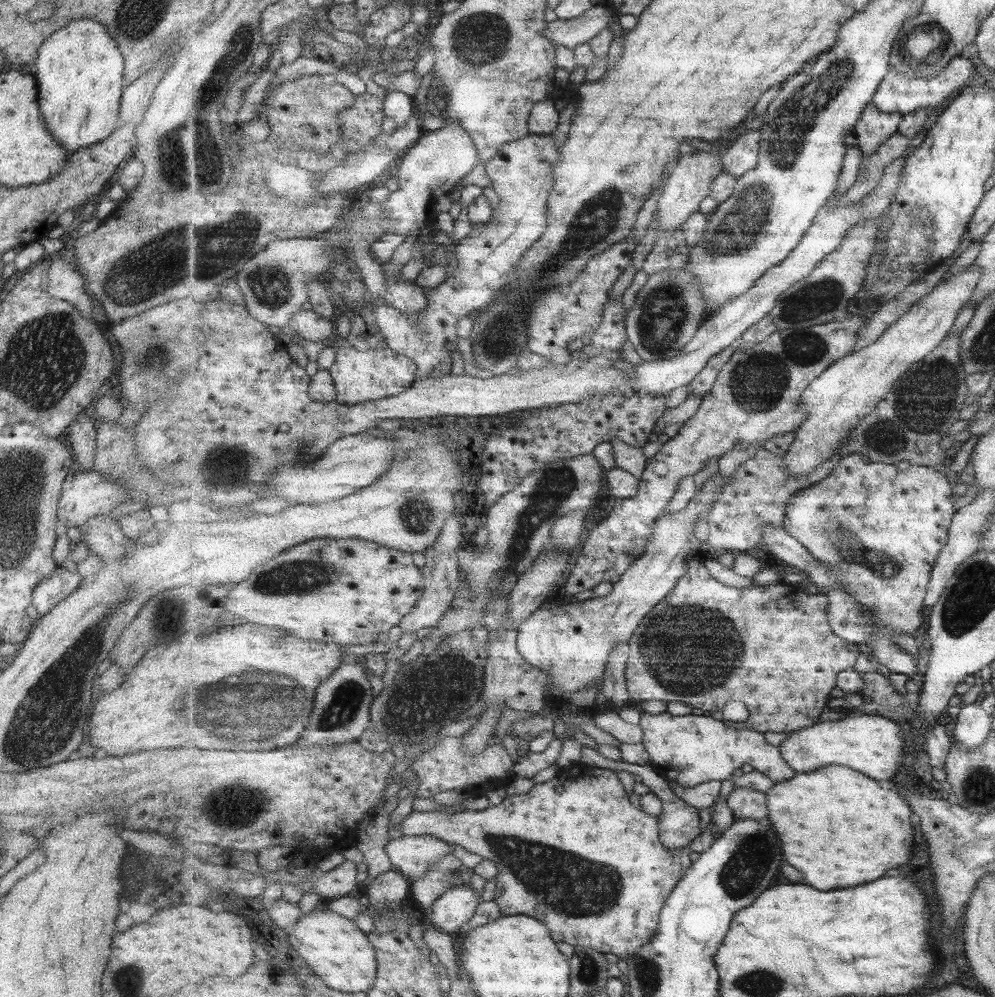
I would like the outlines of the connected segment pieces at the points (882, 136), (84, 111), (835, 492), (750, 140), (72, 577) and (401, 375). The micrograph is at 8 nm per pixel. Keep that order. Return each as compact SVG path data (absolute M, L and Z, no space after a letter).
M871 102L857 121L853 132L849 131L846 148L858 146L862 151L861 158L875 154L890 136L900 132L903 117L904 115L898 112L881 112L881 109Z
M86 18L75 19L53 32L51 36L47 36L47 40L43 40L43 44L39 45L38 55L31 67L36 80L39 113L45 120L49 132L72 156L80 148L94 145L107 138L118 126L119 102L124 89L124 60L119 48L107 34L108 30L95 21Z
M851 454L837 464L827 480L797 491L787 508L784 529L802 542L811 556L826 564L834 578L843 583L843 590L855 597L860 606L865 606L864 610L868 610L872 618L879 620L874 637L866 645L870 647L875 660L891 673L913 677L917 672L914 656L894 639L894 634L903 632L916 635L926 629L929 623L927 588L930 587L934 566L947 545L953 517L958 512L955 497L951 482L939 470L922 465L899 470L893 464L875 462L863 454Z
M761 130L740 135L723 155L724 170L737 178L758 167L761 152Z
M55 567L46 577L39 580L32 592L32 604L38 617L46 615L60 600L77 590L82 580L79 573L63 567Z
M368 297L367 302L351 314L350 333L343 337L335 334L330 341L336 352L336 360L328 370L338 388L337 402L346 405L395 396L412 387L417 379L418 364L411 357L395 352L390 347L378 323L377 298Z

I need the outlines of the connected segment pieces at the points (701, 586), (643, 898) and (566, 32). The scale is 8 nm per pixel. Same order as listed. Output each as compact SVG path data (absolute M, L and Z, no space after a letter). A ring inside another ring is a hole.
M691 558L688 561L687 574L681 578L679 585L671 591L662 603L659 603L645 620L639 625L635 634L629 640L629 660L627 661L626 677L629 694L632 700L641 702L643 700L663 700L664 702L684 702L695 708L700 708L706 713L723 710L725 702L730 698L743 702L749 712L749 717L745 721L744 727L755 729L759 733L795 733L797 730L809 728L817 724L819 716L823 710L827 710L827 703L832 698L831 690L837 686L838 674L854 666L857 662L861 650L857 644L845 640L834 631L830 625L830 619L827 614L829 606L829 597L824 593L817 595L805 594L798 584L790 585L784 582L771 584L769 586L749 586L749 588L733 588L725 586L719 580L715 580L709 570L705 568L703 560Z
M579 762L562 768L553 780L535 785L527 794L507 796L499 805L489 806L482 811L450 813L439 811L436 807L425 812L412 810L400 822L397 835L430 834L449 844L460 844L483 859L494 860L499 869L494 901L504 916L535 917L536 920L543 920L547 928L553 928L551 934L559 942L563 940L573 944L575 949L595 948L613 959L629 962L645 952L651 939L657 935L661 913L669 895L694 863L691 860L691 852L694 851L691 845L667 848L660 839L659 825L658 816L651 816L632 803L616 771ZM537 850L551 850L551 866L537 856ZM587 860L601 864L603 872L587 872ZM543 876L547 876L549 882L543 882Z
M595 6L585 11L581 16L571 20L559 20L548 22L545 33L547 39L553 40L555 47L567 47L573 50L575 47L589 43L605 28L617 31L617 17L619 12L614 8Z

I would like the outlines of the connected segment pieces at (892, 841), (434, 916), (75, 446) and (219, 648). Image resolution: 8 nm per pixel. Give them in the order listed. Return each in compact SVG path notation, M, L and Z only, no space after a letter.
M830 764L811 772L798 773L791 780L775 783L767 792L771 810L769 822L779 828L787 862L799 868L807 882L823 892L835 888L853 888L859 884L883 878L889 870L901 868L913 860L915 828L911 822L913 810L895 790L881 788L881 784L853 768Z
M470 885L451 887L427 911L430 930L439 933L456 933L469 923L481 903L479 894Z
M81 411L69 424L70 452L80 470L91 470L95 455L96 421L89 412Z
M243 624L231 630L207 634L207 636L179 636L171 640L165 648L155 646L153 650L145 652L137 666L127 674L125 682L119 684L115 690L101 694L89 714L89 740L91 746L103 750L107 756L125 756L137 750L153 750L153 748L175 748L175 746L199 746L199 748L219 748L219 744L227 750L275 750L293 745L305 732L309 724L310 714L313 712L316 701L316 690L324 680L338 670L343 664L341 656L345 655L346 647L338 643L318 643L317 641L300 639L291 634L279 634L273 630L273 646L271 646L271 628L259 624Z

